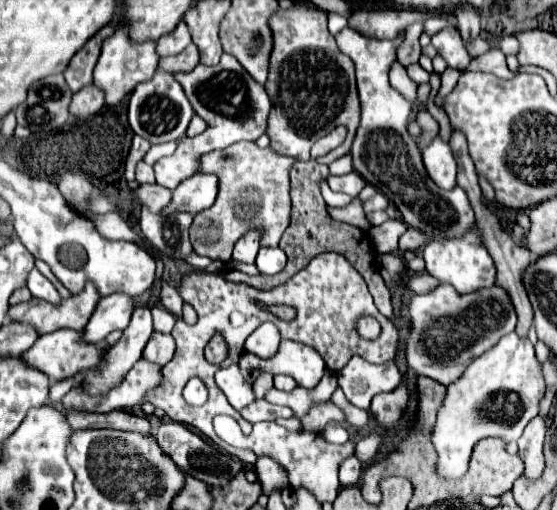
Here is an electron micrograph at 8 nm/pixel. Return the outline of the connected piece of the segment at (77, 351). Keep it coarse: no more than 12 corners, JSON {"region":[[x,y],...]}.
{"region":[[84,332],[42,334],[24,362],[50,380],[94,368],[106,344]]}

